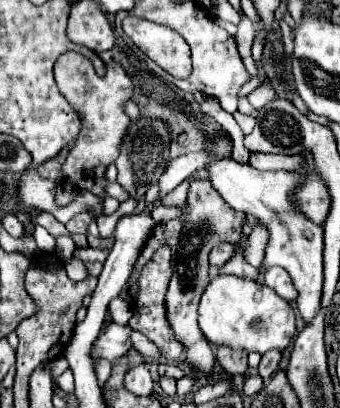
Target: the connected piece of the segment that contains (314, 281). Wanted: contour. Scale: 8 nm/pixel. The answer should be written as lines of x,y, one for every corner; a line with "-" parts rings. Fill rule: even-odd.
230,157
224,159
210,159
204,169
208,171
212,187
222,195
222,199
236,211
256,215
270,231
270,243
266,247
266,257
260,271
268,271
270,265
284,267
298,291
298,311
306,325
316,317
320,311
322,299
322,227
306,221
302,213
294,209
290,193
294,193
294,173
290,171
258,171
252,165
240,165

